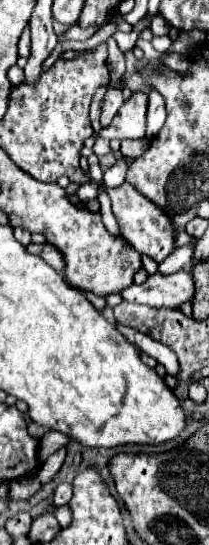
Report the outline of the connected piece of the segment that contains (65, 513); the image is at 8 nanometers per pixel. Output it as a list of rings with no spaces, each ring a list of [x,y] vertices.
[[[48,505],[44,513],[52,513],[56,517],[56,521],[60,523],[60,527],[68,527],[70,521],[72,521],[72,513],[70,513],[70,507],[68,505],[62,505],[62,507]]]

